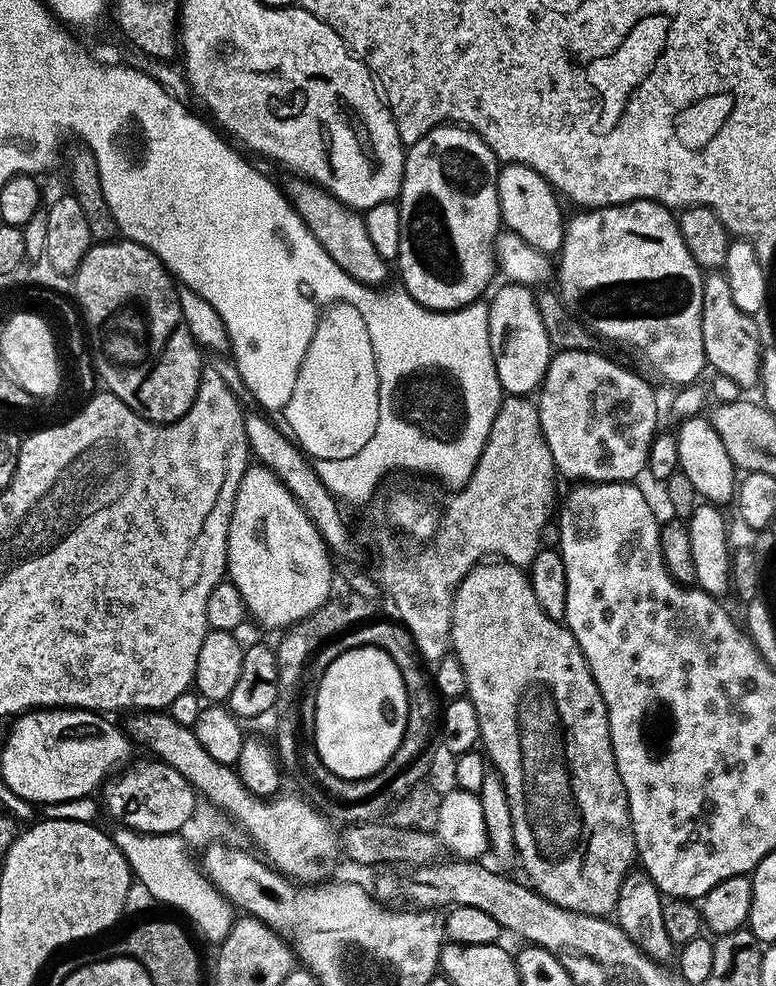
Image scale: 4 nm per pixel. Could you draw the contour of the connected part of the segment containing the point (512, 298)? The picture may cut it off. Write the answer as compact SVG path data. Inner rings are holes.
M504 282L501 285L496 293L491 293L488 304L490 350L501 389L510 396L528 396L544 381L554 349L536 305L535 291L526 284Z

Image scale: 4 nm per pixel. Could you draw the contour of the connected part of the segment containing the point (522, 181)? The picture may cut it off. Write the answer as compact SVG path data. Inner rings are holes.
M505 163L498 178L498 202L503 227L518 234L525 242L540 252L559 253L564 244L566 215L560 209L561 201L551 184L529 164Z

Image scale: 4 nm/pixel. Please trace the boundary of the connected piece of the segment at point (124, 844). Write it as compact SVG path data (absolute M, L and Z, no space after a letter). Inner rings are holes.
M121 827L120 833L115 833L114 839L120 845L122 854L128 860L128 865L132 868L132 875L156 900L161 900L164 904L169 904L172 908L177 908L184 916L192 919L192 924L208 940L219 942L228 936L234 923L234 908L229 901L225 900L224 893L204 875L201 865L192 861L192 856L188 853L188 848L184 845L183 835L169 834L166 832L135 832L132 828Z

